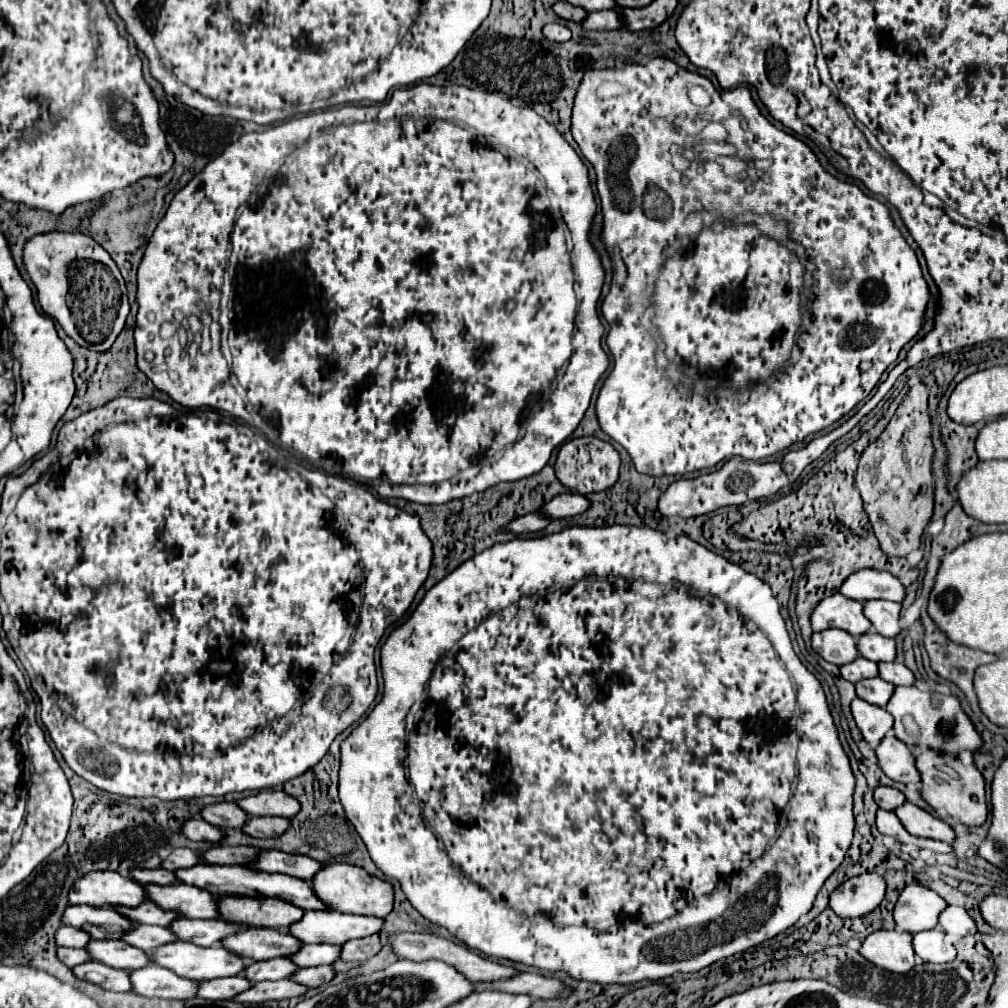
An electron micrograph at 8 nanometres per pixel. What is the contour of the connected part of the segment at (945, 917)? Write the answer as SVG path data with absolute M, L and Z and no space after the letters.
M947 906L947 910L943 910L943 914L939 916L939 928L947 936L953 936L953 938L963 938L967 934L975 934L977 932L975 922L959 906Z

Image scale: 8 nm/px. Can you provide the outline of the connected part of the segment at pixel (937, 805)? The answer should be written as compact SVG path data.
M935 750L915 752L915 768L921 774L921 798L933 810L945 810L949 816L959 818L967 826L979 826L987 820L987 798L985 782L981 772L971 764L965 766L957 760L949 760L947 754L935 754Z

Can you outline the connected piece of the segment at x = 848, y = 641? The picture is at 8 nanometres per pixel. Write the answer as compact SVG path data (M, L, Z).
M839 628L813 632L811 646L821 658L825 658L827 662L831 662L835 666L853 662L859 656L857 640L851 634L847 634L845 630L839 630Z

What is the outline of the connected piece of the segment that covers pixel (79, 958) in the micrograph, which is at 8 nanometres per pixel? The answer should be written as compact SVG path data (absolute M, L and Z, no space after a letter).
M57 948L57 958L59 958L65 966L69 966L69 968L91 960L89 954L87 954L85 950L81 950L81 948Z

